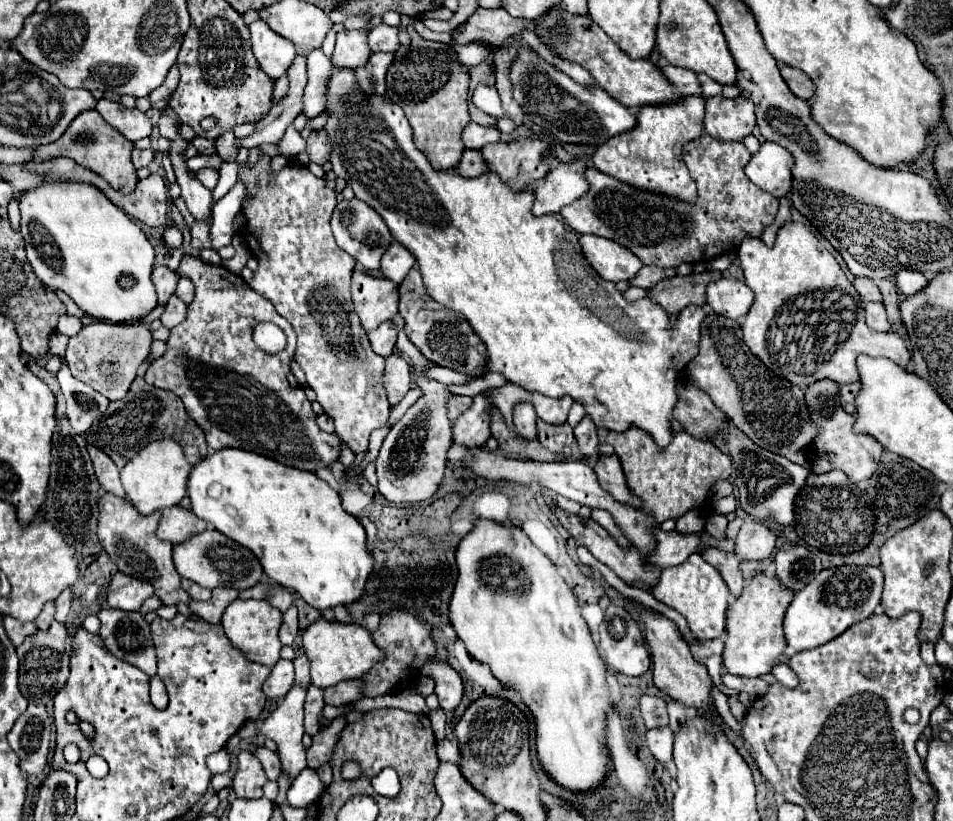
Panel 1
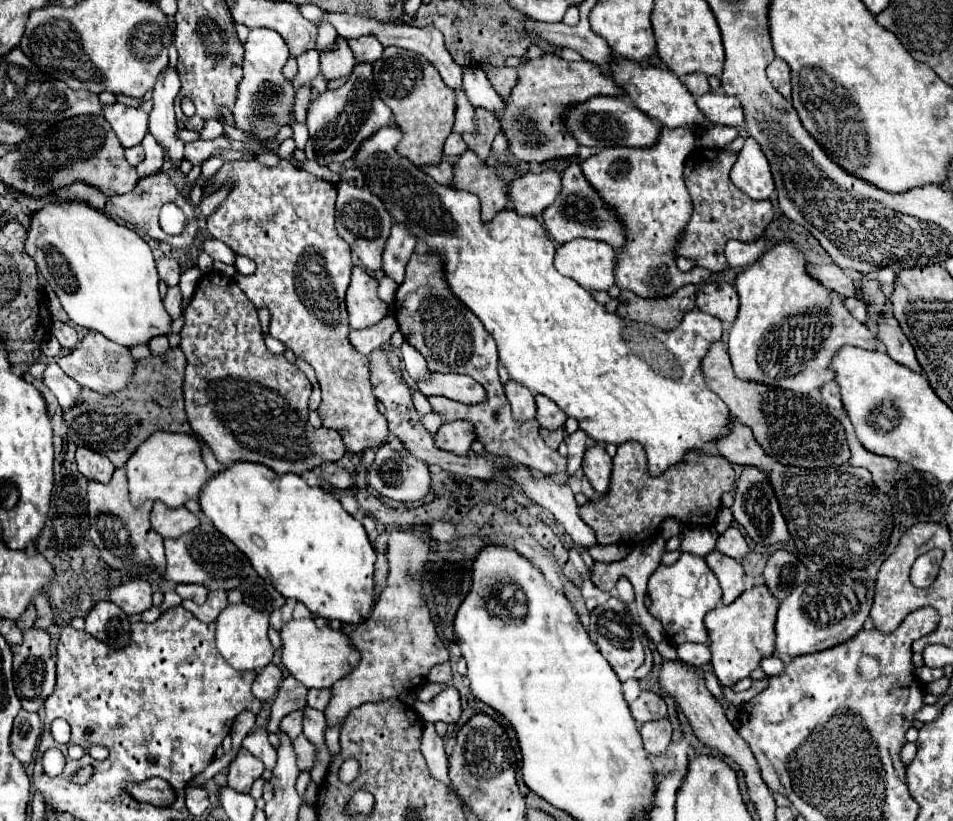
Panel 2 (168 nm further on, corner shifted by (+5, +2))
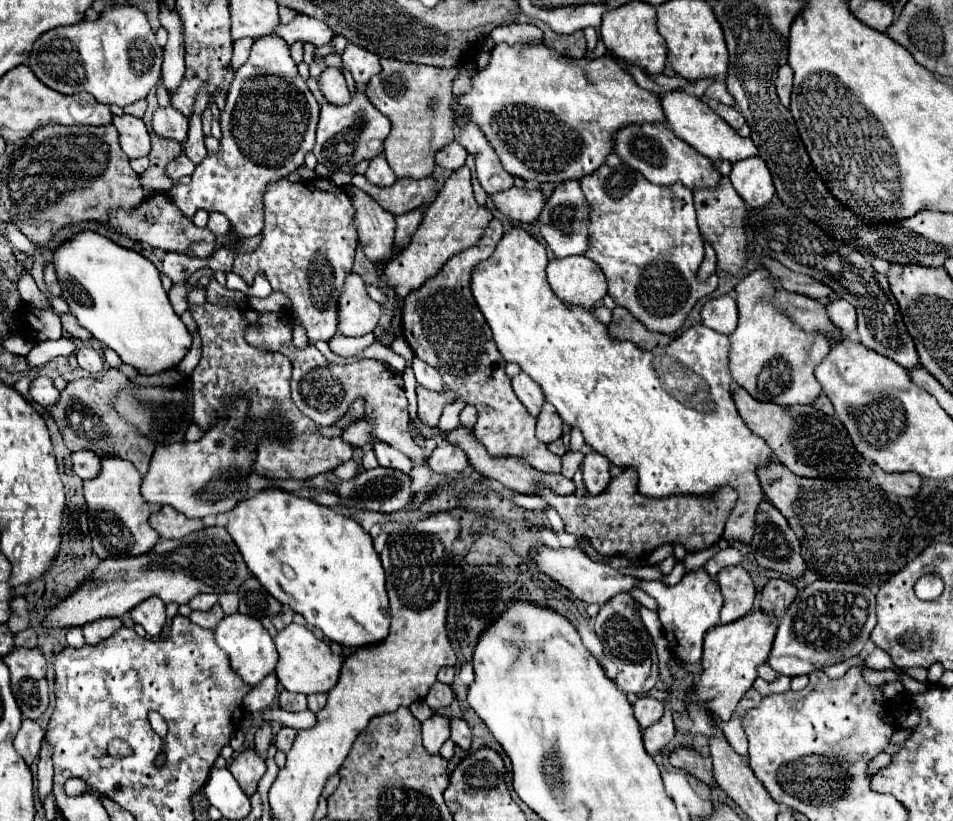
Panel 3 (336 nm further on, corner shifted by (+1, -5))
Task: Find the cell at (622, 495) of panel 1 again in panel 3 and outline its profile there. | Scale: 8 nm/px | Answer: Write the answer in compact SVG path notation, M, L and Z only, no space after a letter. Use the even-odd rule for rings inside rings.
M591 452L585 456L581 472L583 472L583 482L585 482L585 488L589 490L589 494L593 494L593 496L601 494L607 488L607 484L611 480L609 466L611 466L611 462L605 456L601 456L599 452Z

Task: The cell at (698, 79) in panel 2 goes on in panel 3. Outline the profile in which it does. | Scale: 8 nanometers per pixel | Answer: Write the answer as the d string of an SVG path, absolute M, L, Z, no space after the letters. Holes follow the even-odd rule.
M715 82L711 88L707 88L705 90L705 94L703 94L703 100L709 100L709 98L715 98L715 100L719 100L719 102L723 102L723 104L733 104L733 96L727 92L727 88L725 88L725 84L721 84L721 82Z

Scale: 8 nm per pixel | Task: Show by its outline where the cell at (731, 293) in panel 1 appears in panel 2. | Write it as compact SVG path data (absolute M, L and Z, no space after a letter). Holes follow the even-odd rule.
M725 281L703 285L699 289L695 301L703 313L715 315L717 319L721 319L725 323L733 323L737 317L737 311L739 311L737 291L733 285L729 285Z

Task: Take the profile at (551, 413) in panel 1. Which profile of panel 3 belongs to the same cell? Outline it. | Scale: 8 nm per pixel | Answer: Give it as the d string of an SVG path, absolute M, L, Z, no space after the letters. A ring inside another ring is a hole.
M549 402L543 404L541 414L537 416L537 438L545 444L557 440L563 436L563 422L557 414L557 410L553 410L553 406Z

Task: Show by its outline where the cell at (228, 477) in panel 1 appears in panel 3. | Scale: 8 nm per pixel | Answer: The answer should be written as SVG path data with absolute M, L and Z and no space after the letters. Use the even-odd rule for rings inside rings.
M269 486L249 496L227 512L227 532L237 544L245 564L257 580L281 602L303 614L307 624L323 630L323 634L343 646L361 648L381 642L389 634L389 600L385 592L385 570L373 548L371 536L349 516L309 498L299 498L281 488Z

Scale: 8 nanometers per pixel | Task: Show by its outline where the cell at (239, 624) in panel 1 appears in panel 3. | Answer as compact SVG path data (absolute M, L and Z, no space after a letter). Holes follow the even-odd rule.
M231 614L231 616L225 616L217 628L215 628L215 640L217 640L217 646L221 650L225 650L229 654L229 660L231 660L231 668L251 686L259 684L261 678L269 676L271 672L275 672L275 666L277 666L277 660L279 660L279 654L275 650L275 644L273 644L273 638L269 636L267 628L261 624L261 620L257 618L249 618L245 614Z

